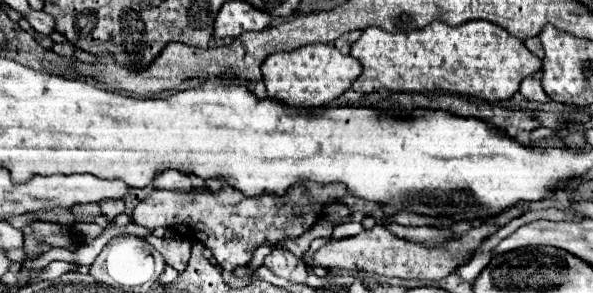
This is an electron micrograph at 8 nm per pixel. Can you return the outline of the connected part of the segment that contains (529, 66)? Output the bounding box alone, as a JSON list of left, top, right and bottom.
[351,20,541,102]

